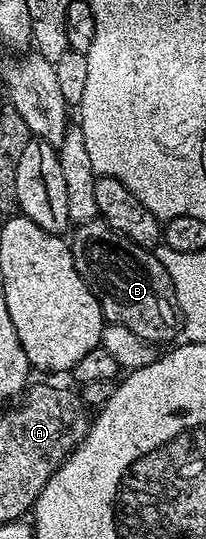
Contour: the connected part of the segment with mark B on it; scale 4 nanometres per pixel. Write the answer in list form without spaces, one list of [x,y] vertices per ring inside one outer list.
[[[100,218],[76,225],[72,229],[72,236],[71,247],[75,266],[93,291],[100,294],[101,313],[105,315],[108,323],[127,326],[133,334],[154,346],[161,346],[164,340],[169,340],[176,334],[177,324],[179,325],[179,305],[175,298],[173,279],[167,274],[164,259],[161,256],[157,257],[156,251],[131,242],[131,238],[127,238]]]

